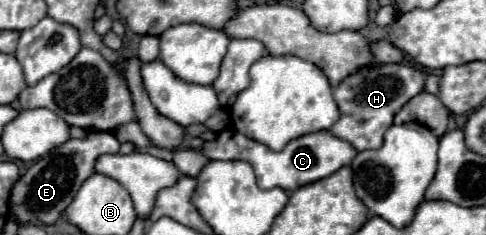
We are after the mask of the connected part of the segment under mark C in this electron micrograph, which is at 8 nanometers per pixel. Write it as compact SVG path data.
M224 128L214 140L204 142L200 152L204 156L208 156L210 160L244 160L244 162L252 164L260 188L264 188L264 190L282 188L286 192L294 192L300 186L328 178L342 166L348 166L352 162L352 158L358 154L358 150L350 142L344 142L326 130L300 136L292 142L288 142L288 146L282 152L274 152L268 146L264 146L256 140L250 140L248 136L240 134L234 128Z

